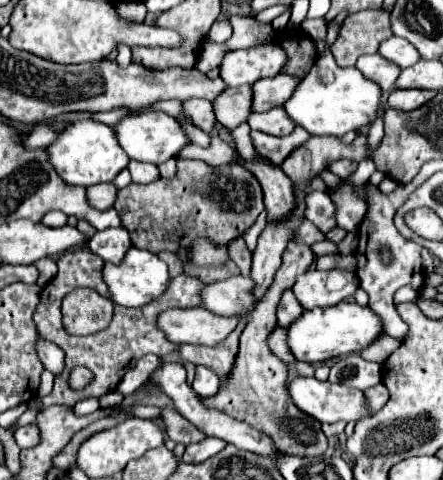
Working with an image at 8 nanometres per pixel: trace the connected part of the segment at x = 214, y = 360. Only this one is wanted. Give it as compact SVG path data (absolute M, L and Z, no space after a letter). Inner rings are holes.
M248 313L240 315L238 327L216 347L204 347L204 345L184 345L184 347L180 347L182 359L190 361L194 365L204 365L204 367L212 369L220 379L228 379L232 369L234 369L234 363L236 363L240 333L244 331L248 317L250 317Z

